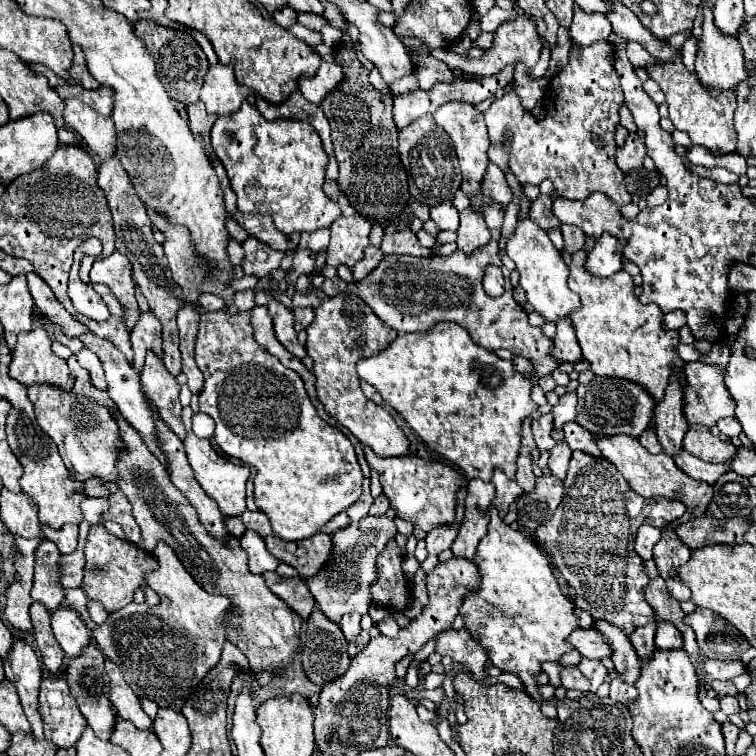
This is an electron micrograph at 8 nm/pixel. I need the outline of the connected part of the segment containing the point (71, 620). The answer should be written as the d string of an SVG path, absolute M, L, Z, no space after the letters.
M58 608L52 612L52 632L62 646L64 654L70 658L80 656L90 644L90 632L80 616L70 608Z

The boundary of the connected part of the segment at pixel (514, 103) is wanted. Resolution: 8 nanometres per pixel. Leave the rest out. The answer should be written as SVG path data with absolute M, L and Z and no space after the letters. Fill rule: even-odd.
M598 40L596 44L588 48L576 48L576 44L572 44L568 64L563 66L552 79L548 92L552 102L546 102L544 118L536 118L534 114L527 112L515 92L505 93L500 100L494 100L492 106L486 110L486 126L488 126L490 142L508 144L510 148L508 166L514 172L514 176L522 184L540 184L544 178L550 178L554 182L556 196L564 196L570 200L586 200L592 192L602 192L608 198L612 198L616 206L630 204L630 192L626 190L626 184L624 184L624 172L616 168L618 146L616 146L614 134L616 134L616 126L620 124L618 108L624 96L618 84L614 54L608 40ZM506 132L510 132L512 138L506 138Z

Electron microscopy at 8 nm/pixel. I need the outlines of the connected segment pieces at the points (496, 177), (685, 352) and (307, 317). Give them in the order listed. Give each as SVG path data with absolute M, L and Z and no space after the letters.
M488 164L484 180L482 180L482 194L494 198L498 204L508 204L512 200L512 190L504 178L504 172L496 164Z
M678 344L678 346L676 346L676 352L678 352L678 356L680 356L684 362L697 361L702 356L692 344Z
M294 308L294 320L296 320L296 330L306 330L306 326L314 320L314 310L312 308Z

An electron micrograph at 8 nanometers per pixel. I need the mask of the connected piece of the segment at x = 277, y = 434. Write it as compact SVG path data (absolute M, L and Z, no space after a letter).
M218 310L202 314L196 336L196 364L206 378L200 392L200 412L206 412L214 418L214 440L218 442L220 450L232 458L252 464L258 470L254 478L254 500L256 506L270 518L278 538L310 538L312 534L318 534L330 518L350 508L360 498L364 476L352 442L346 434L318 416L304 390L302 378L256 344L252 338L250 312L230 316L224 310Z

